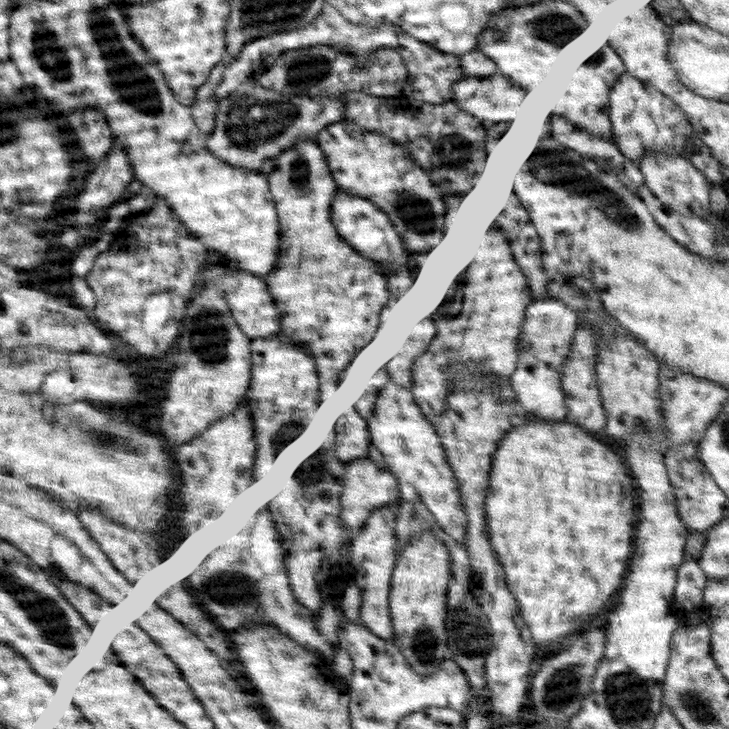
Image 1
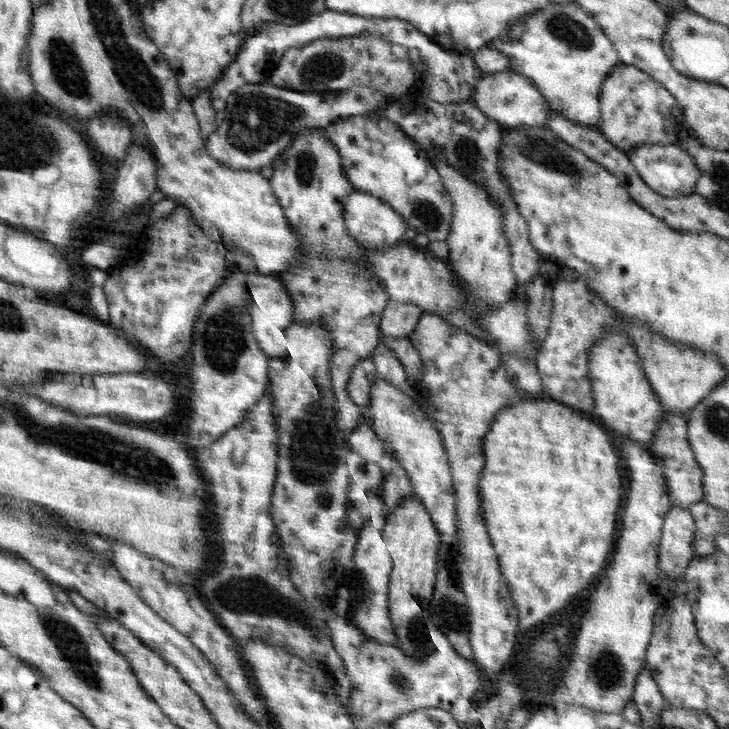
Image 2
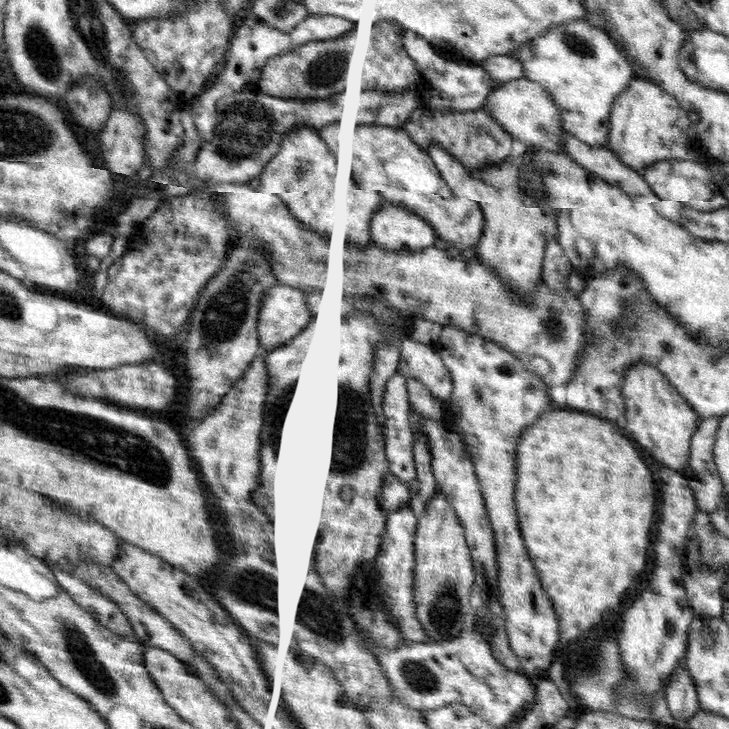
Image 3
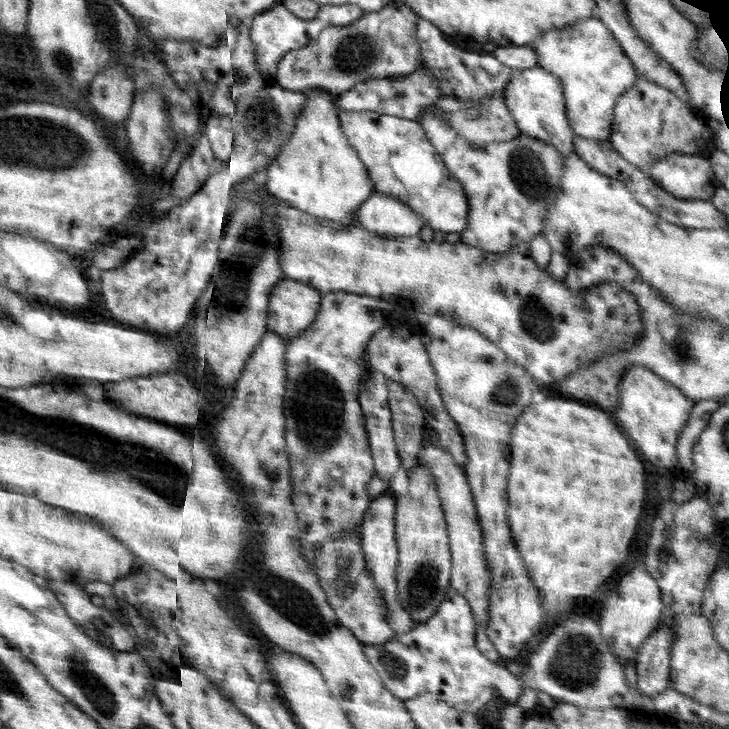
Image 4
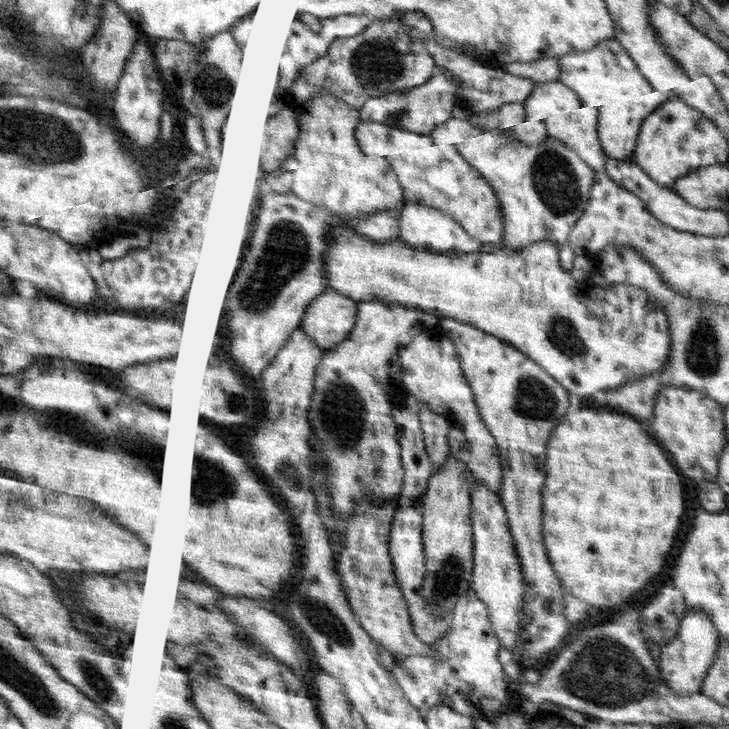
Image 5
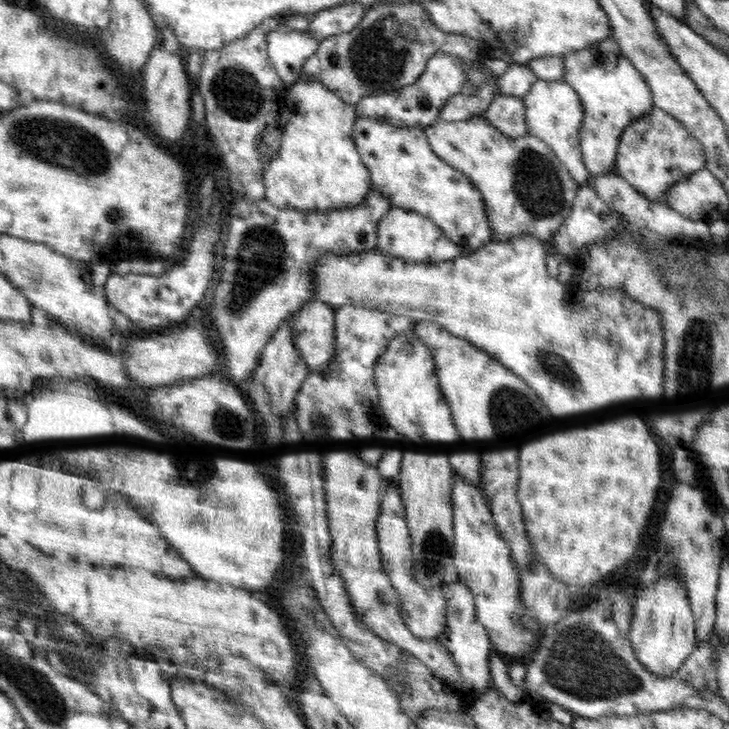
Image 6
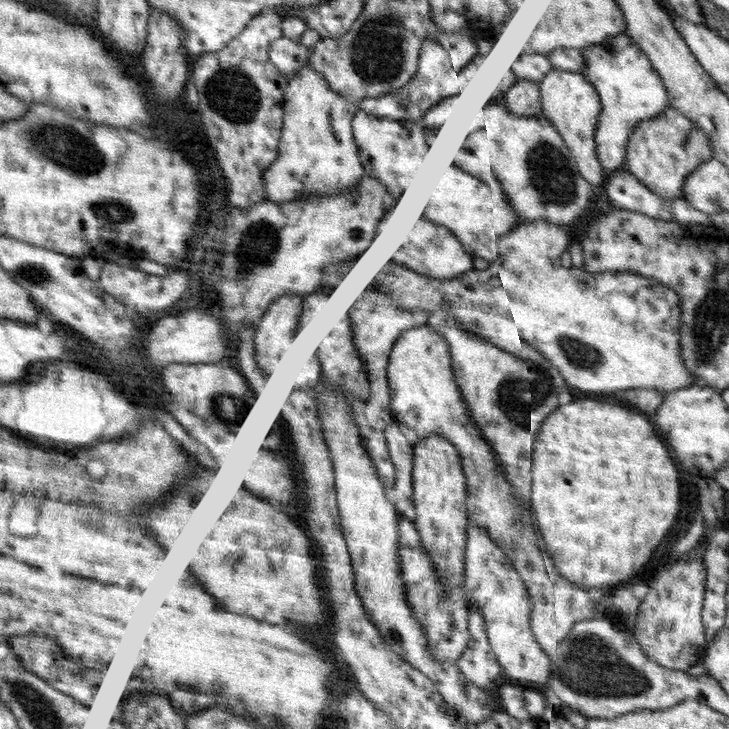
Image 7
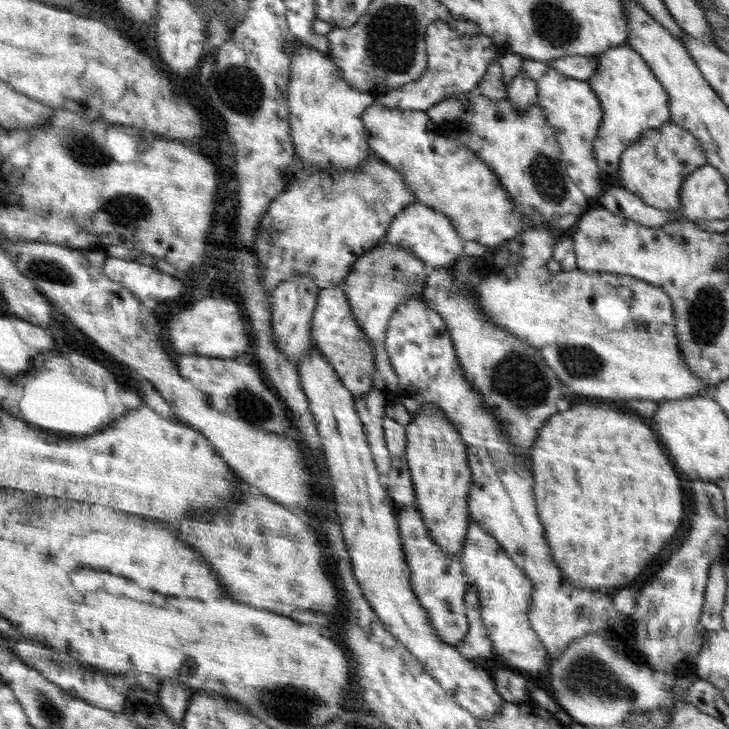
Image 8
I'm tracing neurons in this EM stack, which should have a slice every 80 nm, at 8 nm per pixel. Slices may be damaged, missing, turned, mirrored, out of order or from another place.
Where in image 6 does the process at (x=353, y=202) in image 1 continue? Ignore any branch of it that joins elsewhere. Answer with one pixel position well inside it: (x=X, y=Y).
(x=409, y=236)

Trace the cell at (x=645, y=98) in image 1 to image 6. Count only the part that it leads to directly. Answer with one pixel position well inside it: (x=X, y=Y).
(x=654, y=154)

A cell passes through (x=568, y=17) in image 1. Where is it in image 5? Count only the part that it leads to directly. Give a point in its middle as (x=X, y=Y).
(x=613, y=93)

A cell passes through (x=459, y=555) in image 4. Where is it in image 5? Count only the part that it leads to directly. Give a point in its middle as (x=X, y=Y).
(x=497, y=580)

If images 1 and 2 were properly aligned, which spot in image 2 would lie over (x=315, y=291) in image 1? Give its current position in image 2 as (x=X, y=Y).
(x=316, y=287)

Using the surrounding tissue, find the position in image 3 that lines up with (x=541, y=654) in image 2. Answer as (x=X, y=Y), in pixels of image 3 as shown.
(x=577, y=668)

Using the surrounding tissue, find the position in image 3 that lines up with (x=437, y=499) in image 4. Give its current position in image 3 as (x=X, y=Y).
(x=457, y=510)

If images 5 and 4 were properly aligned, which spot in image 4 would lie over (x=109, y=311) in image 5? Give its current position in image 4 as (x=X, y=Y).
(x=113, y=325)

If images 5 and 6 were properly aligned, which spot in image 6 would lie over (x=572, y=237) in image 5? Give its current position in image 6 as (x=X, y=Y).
(x=553, y=244)

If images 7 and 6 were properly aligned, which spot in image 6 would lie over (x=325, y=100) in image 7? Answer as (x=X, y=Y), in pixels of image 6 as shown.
(x=331, y=99)

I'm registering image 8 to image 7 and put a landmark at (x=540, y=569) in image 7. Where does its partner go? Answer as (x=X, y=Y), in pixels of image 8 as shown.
(x=533, y=555)

